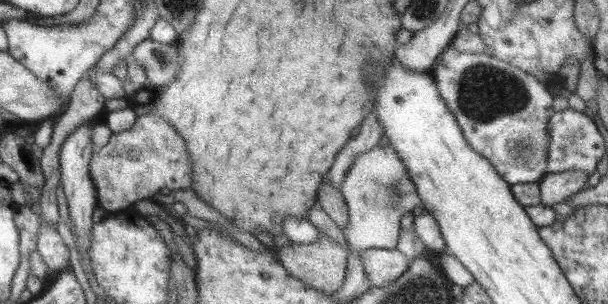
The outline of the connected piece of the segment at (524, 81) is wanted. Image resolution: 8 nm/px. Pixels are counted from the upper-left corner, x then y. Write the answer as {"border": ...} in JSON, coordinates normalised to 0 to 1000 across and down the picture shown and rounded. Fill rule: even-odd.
{"border":[[[735,155],[715,194],[709,247],[722,319],[735,359],[748,382],[752,411],[758,421],[768,480],[794,513],[814,553],[814,563],[837,609],[845,602],[887,599],[898,569],[900,543],[900,444],[901,391],[910,378],[906,355],[908,313],[900,286],[887,276],[877,250],[836,214],[814,188],[796,174],[745,164]]]}

